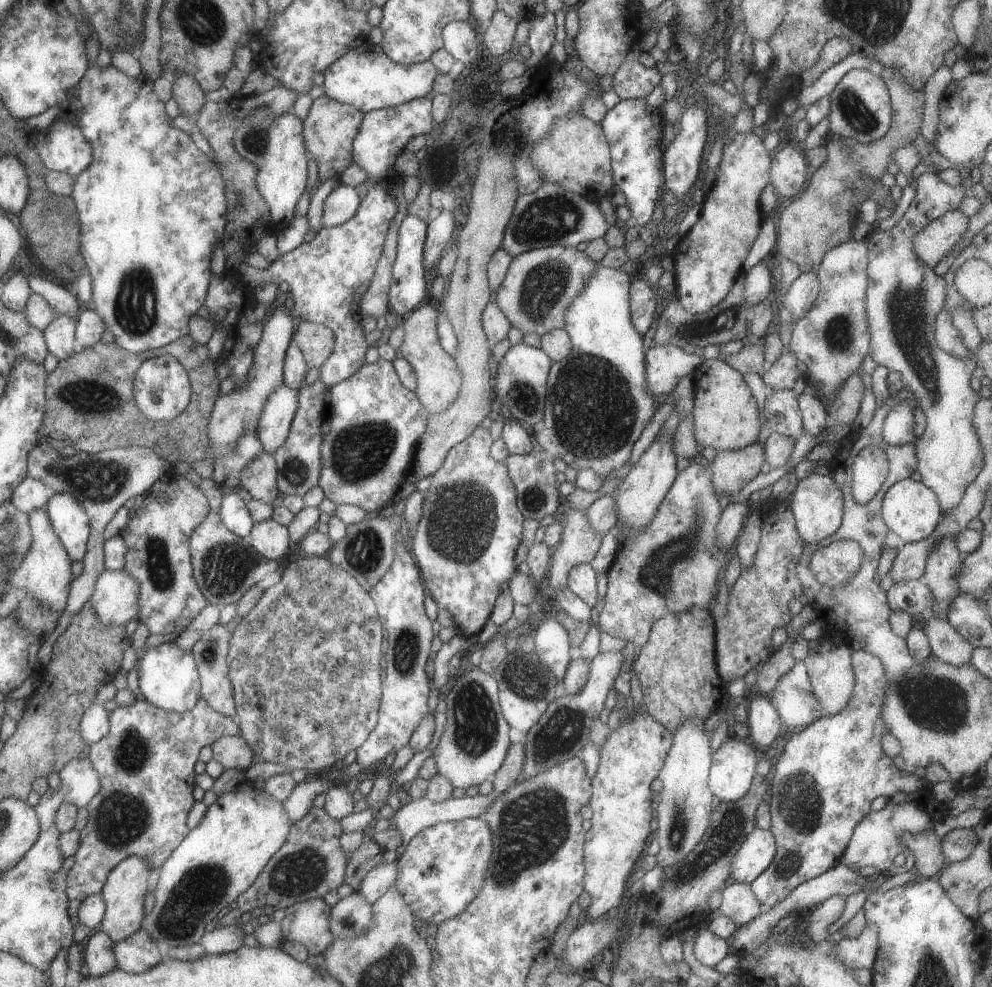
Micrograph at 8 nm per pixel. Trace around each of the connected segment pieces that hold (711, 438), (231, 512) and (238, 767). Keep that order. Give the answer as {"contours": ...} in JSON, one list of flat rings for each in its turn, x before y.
{"contours":[[[718,358,703,359,693,381,693,431,700,449,709,447,715,451,737,451,757,442,760,430,759,410,743,375]],[[224,491,220,506,222,523,237,536,243,538,250,534,254,520,251,518,245,502,237,496,236,491]],[[240,735,219,737,210,747,212,758,224,769,245,772,253,764,255,754]]]}

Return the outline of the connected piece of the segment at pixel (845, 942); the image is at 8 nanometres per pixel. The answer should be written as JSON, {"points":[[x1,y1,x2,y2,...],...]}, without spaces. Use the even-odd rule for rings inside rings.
{"points":[[868,923,863,932,854,939,843,938,837,942,838,956,847,968,870,969,873,966,878,947,876,928]]}

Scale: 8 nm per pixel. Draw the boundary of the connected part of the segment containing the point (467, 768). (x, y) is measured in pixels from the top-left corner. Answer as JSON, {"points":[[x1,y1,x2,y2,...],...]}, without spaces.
{"points":[[479,669,469,670,455,680,453,688,447,692,443,702,445,702,446,707,445,724,439,742,431,752,437,773,447,778,453,788,467,789,471,786,479,786,486,779,495,775,507,755,507,746,510,744,507,738,510,727,501,714,495,678]]}

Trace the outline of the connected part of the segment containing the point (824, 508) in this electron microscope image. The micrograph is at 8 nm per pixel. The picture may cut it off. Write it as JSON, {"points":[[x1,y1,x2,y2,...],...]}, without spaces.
{"points":[[811,473,798,480,791,494,790,512,794,517,794,526,804,543,815,543,833,535,839,528,843,516,843,494,831,475,823,476]]}

